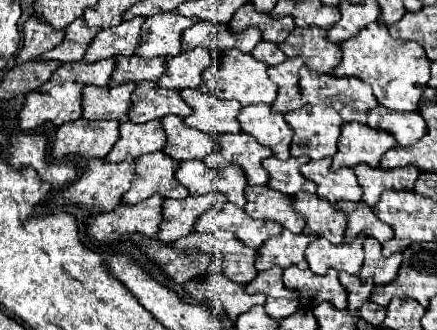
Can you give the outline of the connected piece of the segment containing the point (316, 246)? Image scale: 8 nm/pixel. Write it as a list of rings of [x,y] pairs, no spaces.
[[[358,235],[354,241],[344,241],[340,245],[332,245],[328,239],[318,237],[308,245],[306,257],[310,263],[310,271],[316,275],[324,275],[328,269],[338,269],[338,271],[348,271],[348,273],[360,273],[362,261],[364,261],[364,243],[366,235]]]

